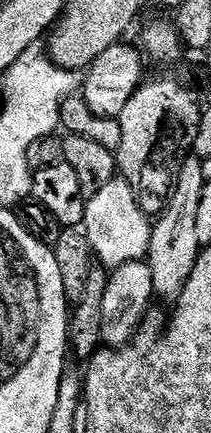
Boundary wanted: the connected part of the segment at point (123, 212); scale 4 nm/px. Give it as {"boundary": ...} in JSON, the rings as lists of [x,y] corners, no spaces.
{"boundary":[[[122,178],[111,180],[109,186],[97,190],[97,194],[87,200],[87,213],[82,222],[94,259],[107,270],[146,257],[151,241],[151,225],[152,221],[141,210],[133,190]]]}

